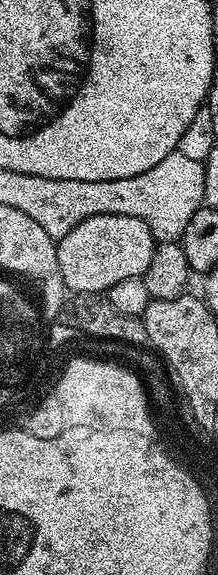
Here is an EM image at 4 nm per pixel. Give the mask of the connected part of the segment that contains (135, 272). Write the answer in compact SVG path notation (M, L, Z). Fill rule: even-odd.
M97 214L93 218L85 218L85 222L73 226L69 234L57 241L63 287L71 294L103 294L116 282L125 282L125 278L142 277L153 258L156 243L155 235L145 222L141 222L141 218L129 218L125 214Z

